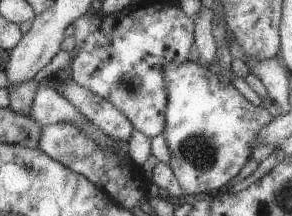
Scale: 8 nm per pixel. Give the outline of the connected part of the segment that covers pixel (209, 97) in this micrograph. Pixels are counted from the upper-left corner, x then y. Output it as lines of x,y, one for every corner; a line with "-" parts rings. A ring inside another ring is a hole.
189,59
166,61
163,64
163,73
167,90
167,109
162,134
171,152
169,165
188,196
220,191
239,179
240,171
252,158
253,145
259,131
275,117
276,110
265,104
254,106
233,85
223,83
208,67

